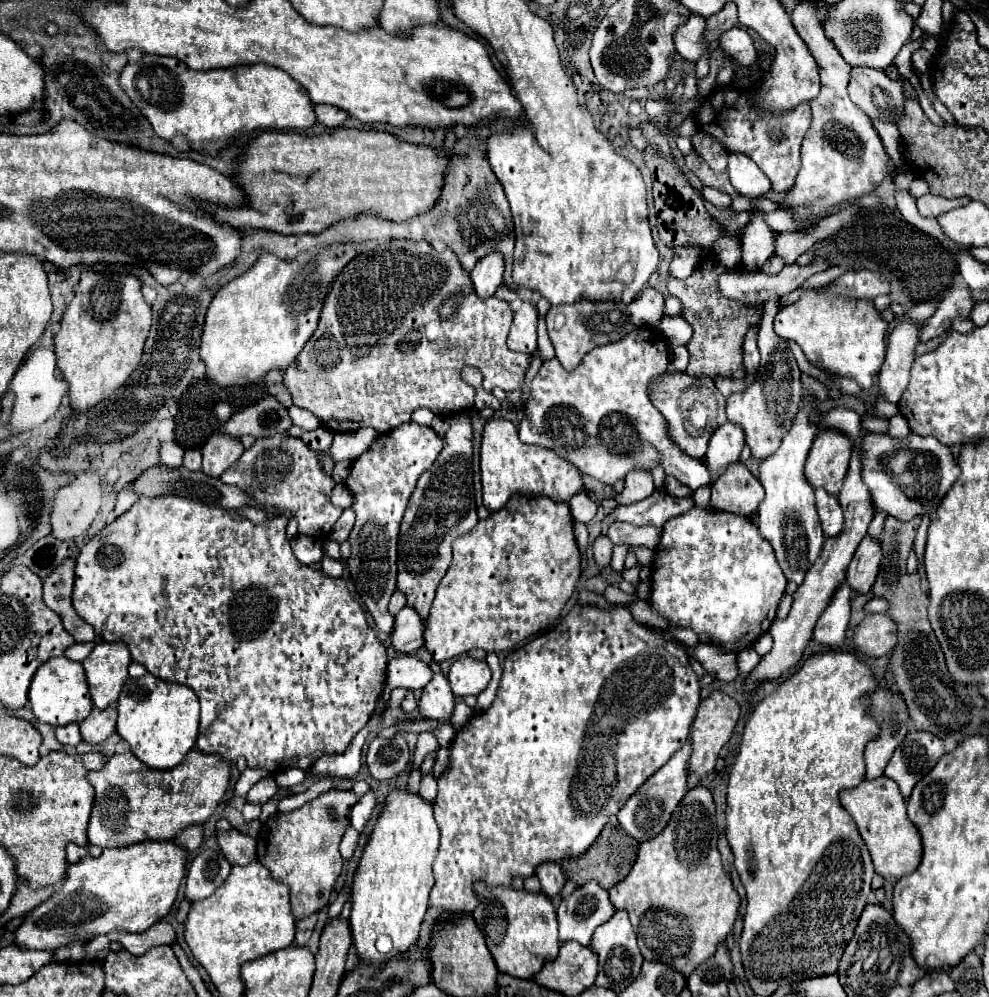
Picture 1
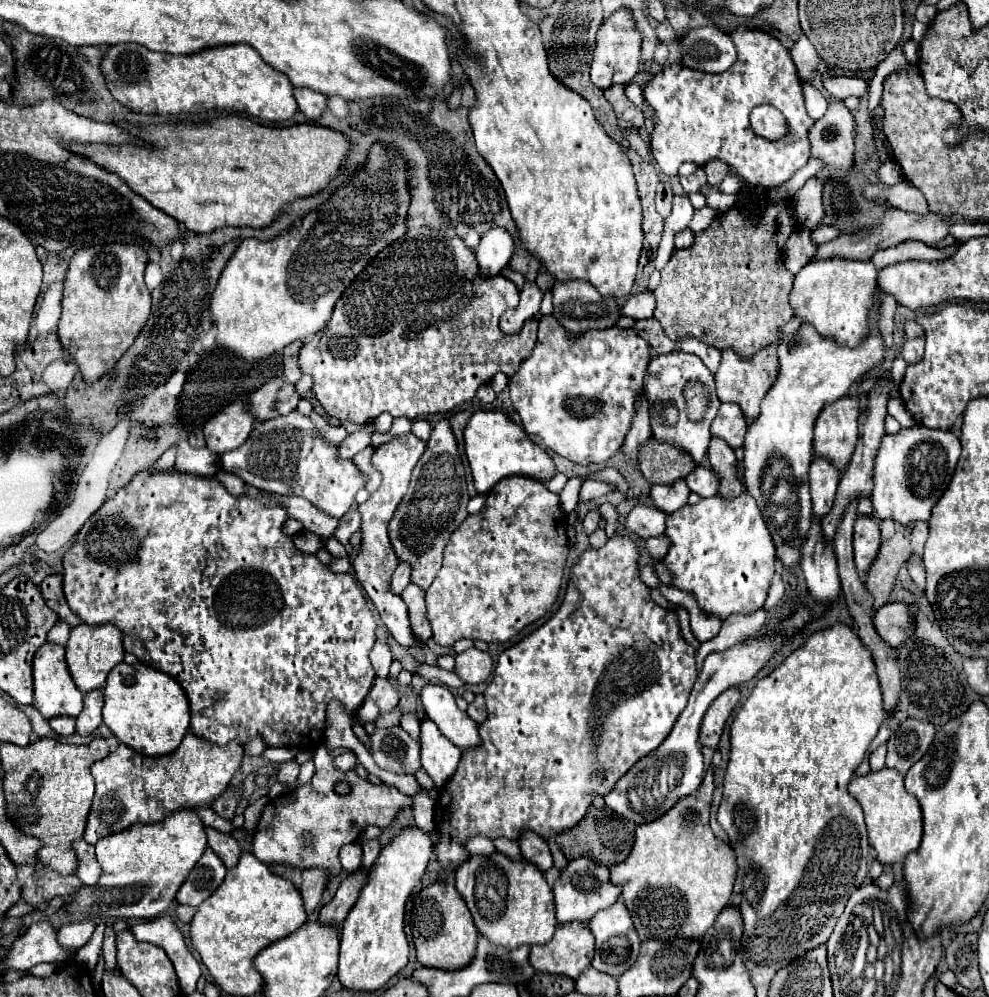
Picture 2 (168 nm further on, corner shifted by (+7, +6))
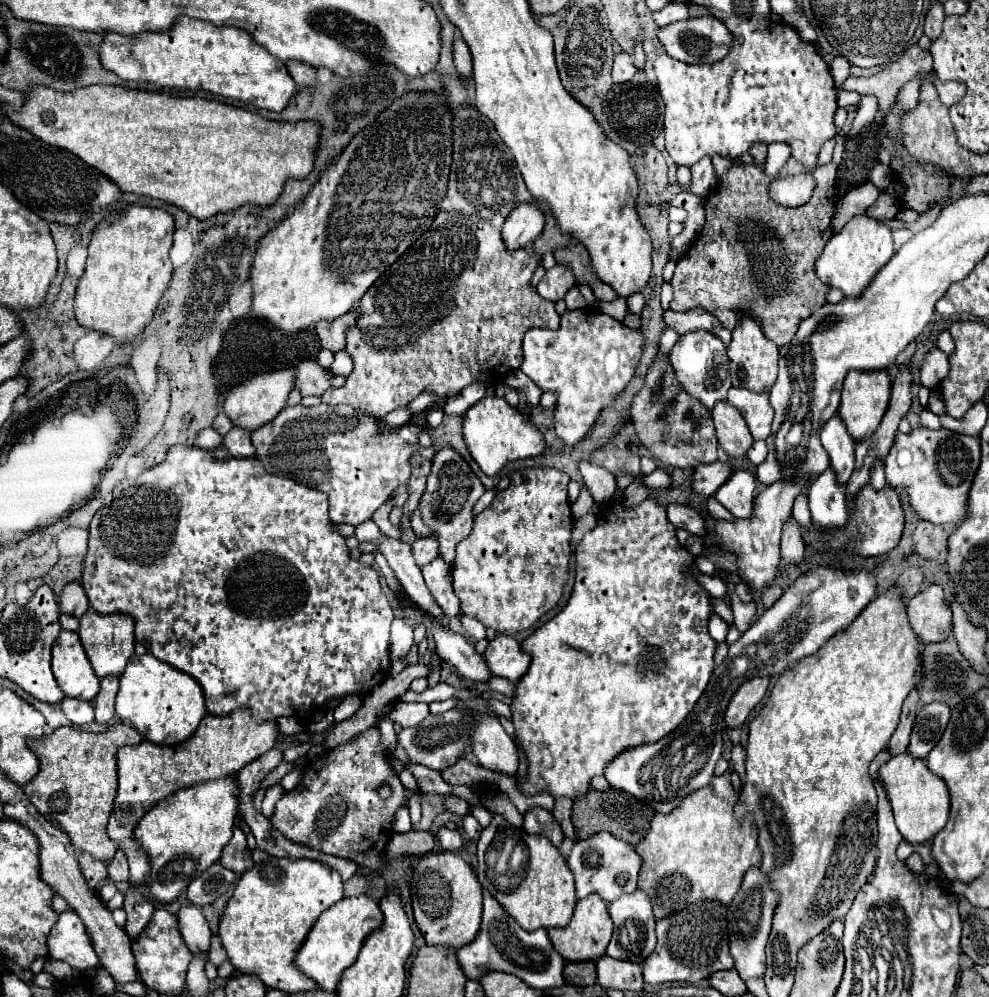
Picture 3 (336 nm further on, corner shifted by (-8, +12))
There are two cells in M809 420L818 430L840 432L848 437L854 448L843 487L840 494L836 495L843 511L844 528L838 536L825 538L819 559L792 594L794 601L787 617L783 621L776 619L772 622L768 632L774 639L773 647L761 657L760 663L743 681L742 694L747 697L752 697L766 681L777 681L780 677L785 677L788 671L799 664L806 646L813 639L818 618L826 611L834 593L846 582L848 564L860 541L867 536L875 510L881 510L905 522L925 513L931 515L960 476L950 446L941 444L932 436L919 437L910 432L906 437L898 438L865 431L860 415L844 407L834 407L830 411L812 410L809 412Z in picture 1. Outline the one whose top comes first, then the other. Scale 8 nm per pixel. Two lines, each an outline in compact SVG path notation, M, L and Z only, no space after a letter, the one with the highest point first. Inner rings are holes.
M834 407L830 411L812 410L809 420L818 430L836 430L848 437L853 448L859 450L861 479L868 488L872 505L901 521L935 513L944 495L960 476L950 446L941 444L932 436L919 437L910 432L906 437L898 438L865 431L860 415L844 407Z
M858 449L852 451L843 487L840 489L840 494L836 496L843 511L844 528L838 536L832 536L831 539L825 538L824 548L819 559L812 566L812 569L807 571L804 582L792 594L794 601L787 617L783 621L776 619L772 622L768 632L772 634L774 639L773 647L769 653L761 657L760 663L752 669L743 681L742 694L744 696L752 697L763 686L763 683L777 681L780 677L785 677L788 671L799 664L806 646L813 639L813 631L818 618L826 611L834 593L846 582L848 564L854 557L854 552L856 552L860 541L867 536L868 527L876 510L875 506L872 505L868 488L861 479L861 459Z

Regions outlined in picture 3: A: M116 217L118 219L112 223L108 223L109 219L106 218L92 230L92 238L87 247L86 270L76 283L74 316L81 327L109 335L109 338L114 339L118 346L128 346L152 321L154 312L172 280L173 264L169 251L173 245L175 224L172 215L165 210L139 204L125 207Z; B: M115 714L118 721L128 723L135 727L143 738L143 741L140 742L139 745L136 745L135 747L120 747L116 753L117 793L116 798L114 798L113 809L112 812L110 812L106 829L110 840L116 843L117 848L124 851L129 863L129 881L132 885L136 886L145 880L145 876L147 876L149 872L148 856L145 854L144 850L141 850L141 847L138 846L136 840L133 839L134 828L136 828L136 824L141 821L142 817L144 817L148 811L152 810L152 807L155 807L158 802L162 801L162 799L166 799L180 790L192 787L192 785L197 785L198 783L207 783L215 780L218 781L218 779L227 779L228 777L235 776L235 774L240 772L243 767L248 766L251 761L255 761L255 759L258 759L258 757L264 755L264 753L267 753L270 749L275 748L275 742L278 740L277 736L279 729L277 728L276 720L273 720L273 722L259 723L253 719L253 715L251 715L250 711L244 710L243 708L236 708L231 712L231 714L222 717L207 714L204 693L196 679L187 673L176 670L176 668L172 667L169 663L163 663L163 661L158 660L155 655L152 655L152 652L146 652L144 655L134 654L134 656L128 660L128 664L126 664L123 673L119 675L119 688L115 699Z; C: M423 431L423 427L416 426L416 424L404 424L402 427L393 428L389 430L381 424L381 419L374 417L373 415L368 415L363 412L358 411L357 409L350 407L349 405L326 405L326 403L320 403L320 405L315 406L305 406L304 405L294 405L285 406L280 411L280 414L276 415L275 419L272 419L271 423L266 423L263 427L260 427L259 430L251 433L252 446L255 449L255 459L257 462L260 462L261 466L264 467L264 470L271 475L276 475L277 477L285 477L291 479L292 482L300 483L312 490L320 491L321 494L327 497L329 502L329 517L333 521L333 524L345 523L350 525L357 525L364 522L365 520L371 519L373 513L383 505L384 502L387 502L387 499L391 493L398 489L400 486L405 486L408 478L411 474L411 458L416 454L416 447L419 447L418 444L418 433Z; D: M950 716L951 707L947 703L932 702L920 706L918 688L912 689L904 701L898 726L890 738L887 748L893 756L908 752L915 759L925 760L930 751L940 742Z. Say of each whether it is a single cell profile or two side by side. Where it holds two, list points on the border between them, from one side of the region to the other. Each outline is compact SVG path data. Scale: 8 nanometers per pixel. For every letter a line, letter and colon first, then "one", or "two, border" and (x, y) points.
A: one
B: two, border (206, 713), (194, 733), (178, 745), (156, 745), (146, 739), (143, 740)
C: one
D: two, border (920, 706), (914, 717), (906, 748), (907, 751)

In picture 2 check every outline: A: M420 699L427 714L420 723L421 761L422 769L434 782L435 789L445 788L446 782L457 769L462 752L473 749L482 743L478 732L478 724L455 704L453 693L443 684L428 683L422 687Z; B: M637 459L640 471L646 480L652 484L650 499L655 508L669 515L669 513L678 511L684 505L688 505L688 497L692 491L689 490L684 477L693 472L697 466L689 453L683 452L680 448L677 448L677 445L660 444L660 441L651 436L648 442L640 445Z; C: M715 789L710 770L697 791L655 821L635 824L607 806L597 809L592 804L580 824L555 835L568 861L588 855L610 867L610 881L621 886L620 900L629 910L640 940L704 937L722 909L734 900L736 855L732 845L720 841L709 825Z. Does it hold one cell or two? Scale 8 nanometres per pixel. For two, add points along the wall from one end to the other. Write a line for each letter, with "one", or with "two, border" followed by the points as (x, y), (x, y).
A: two, border (425, 716), (442, 734), (462, 751)
B: two, border (683, 478), (672, 480), (667, 484), (652, 484)
C: two, border (636, 824), (634, 828), (634, 841), (628, 855), (610, 868)

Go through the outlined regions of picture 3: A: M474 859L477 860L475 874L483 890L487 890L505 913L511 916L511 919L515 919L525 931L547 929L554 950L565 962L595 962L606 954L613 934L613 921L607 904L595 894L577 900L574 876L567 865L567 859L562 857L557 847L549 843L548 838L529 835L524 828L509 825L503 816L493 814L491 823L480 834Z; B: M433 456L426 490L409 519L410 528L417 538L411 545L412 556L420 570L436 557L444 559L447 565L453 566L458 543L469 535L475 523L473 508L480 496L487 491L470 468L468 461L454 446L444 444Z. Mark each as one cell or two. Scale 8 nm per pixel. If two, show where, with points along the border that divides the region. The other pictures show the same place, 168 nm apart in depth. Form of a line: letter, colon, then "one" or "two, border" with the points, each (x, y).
A: two, border (577, 900), (567, 923), (563, 927), (549, 928), (547, 930)
B: two, border (417, 538), (434, 537), (439, 556)

